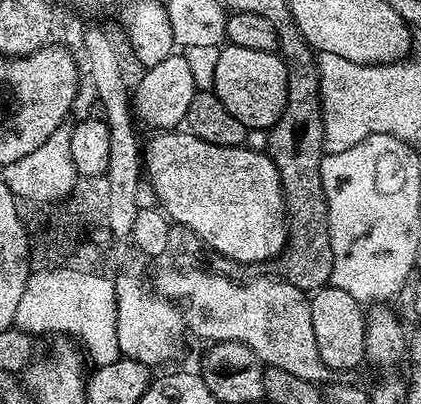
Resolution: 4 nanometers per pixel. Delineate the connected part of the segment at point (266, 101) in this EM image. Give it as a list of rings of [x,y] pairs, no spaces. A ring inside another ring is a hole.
[[[226,44],[220,48],[212,90],[227,111],[248,129],[270,130],[288,99],[288,71],[281,55]]]

